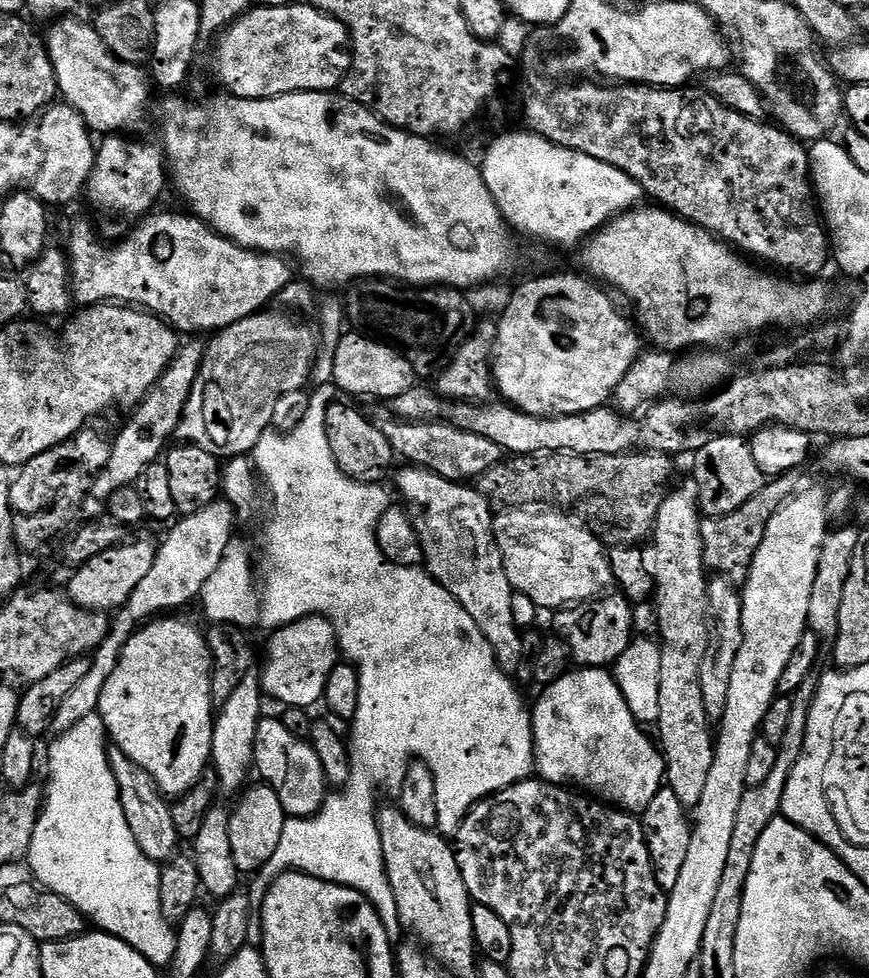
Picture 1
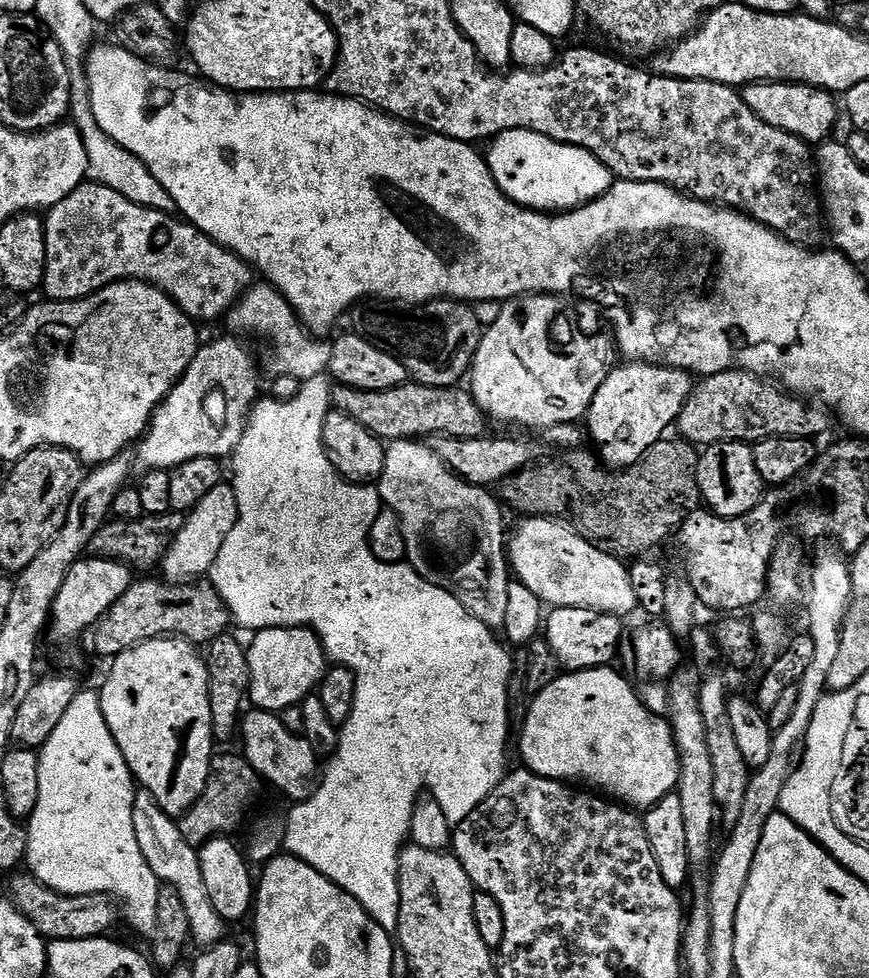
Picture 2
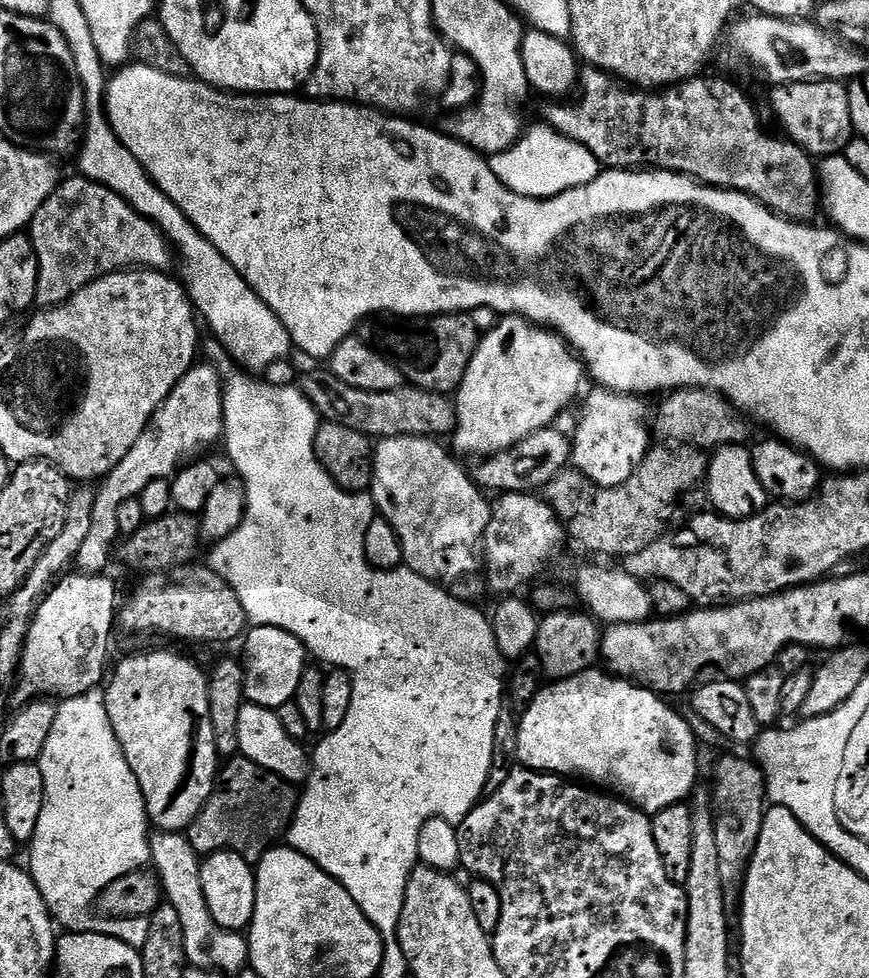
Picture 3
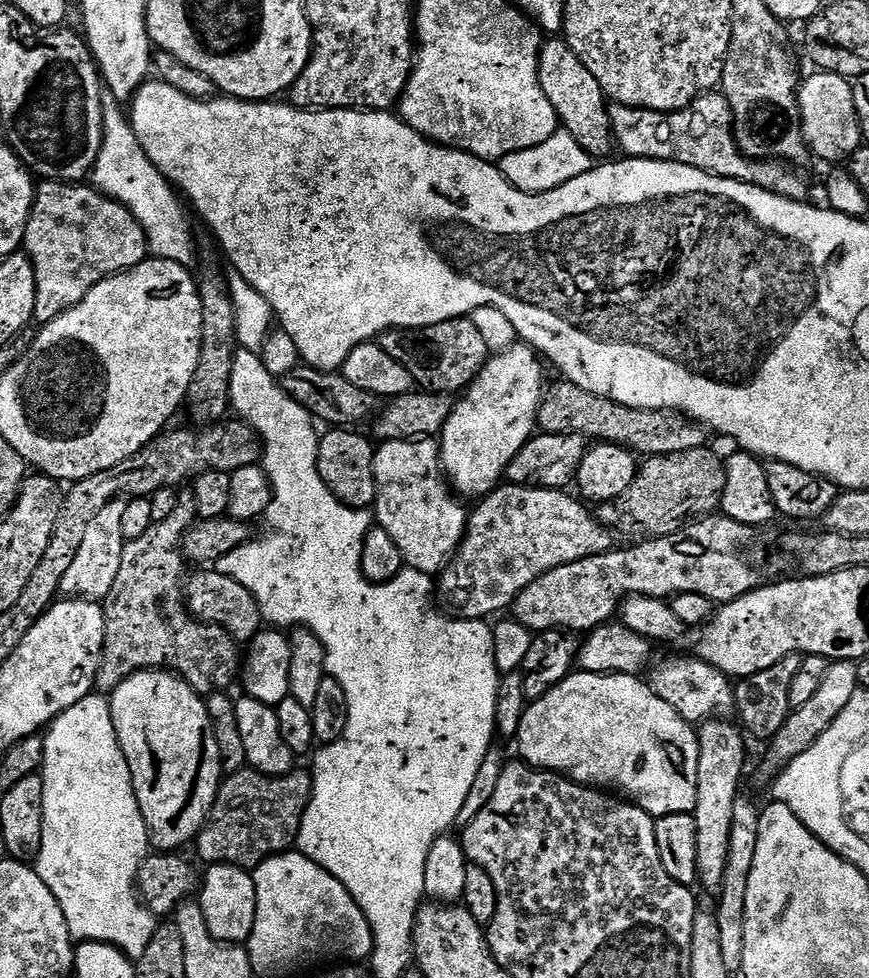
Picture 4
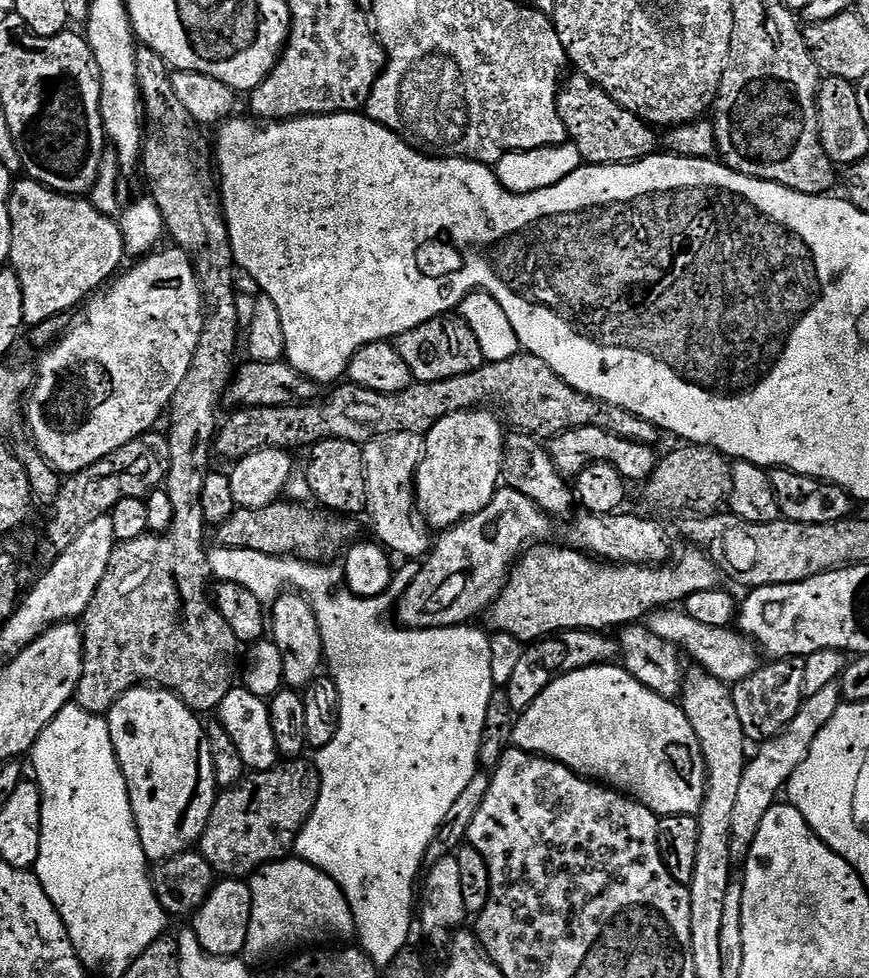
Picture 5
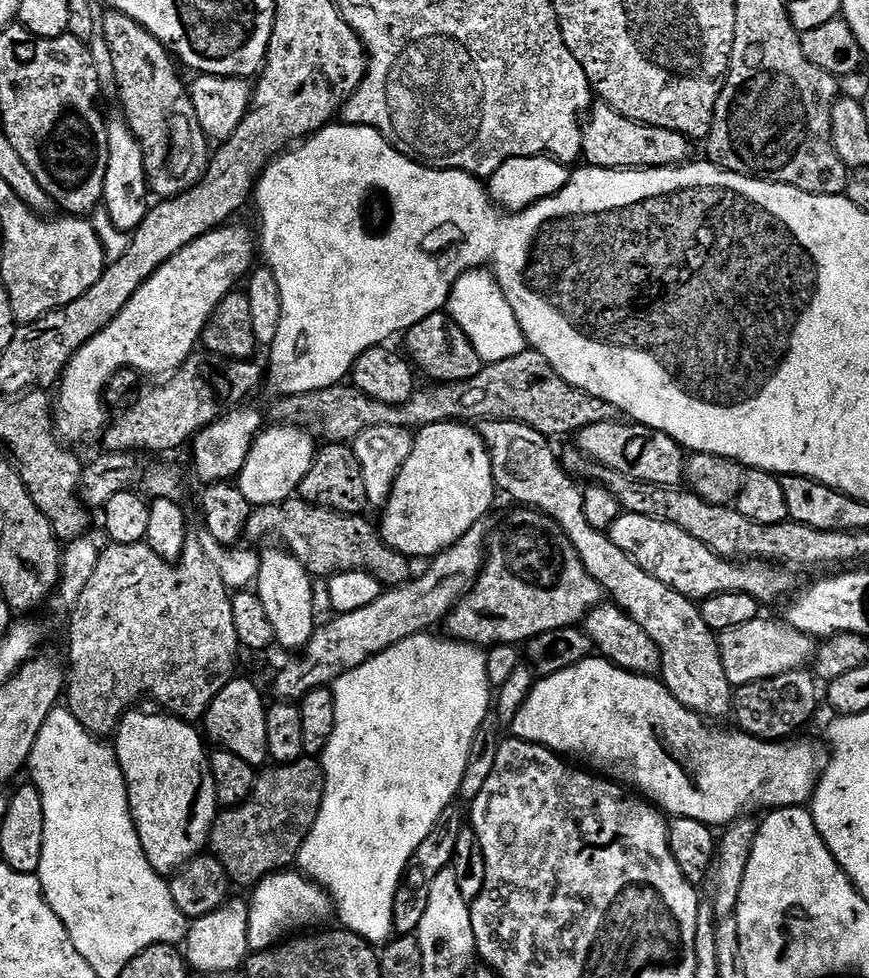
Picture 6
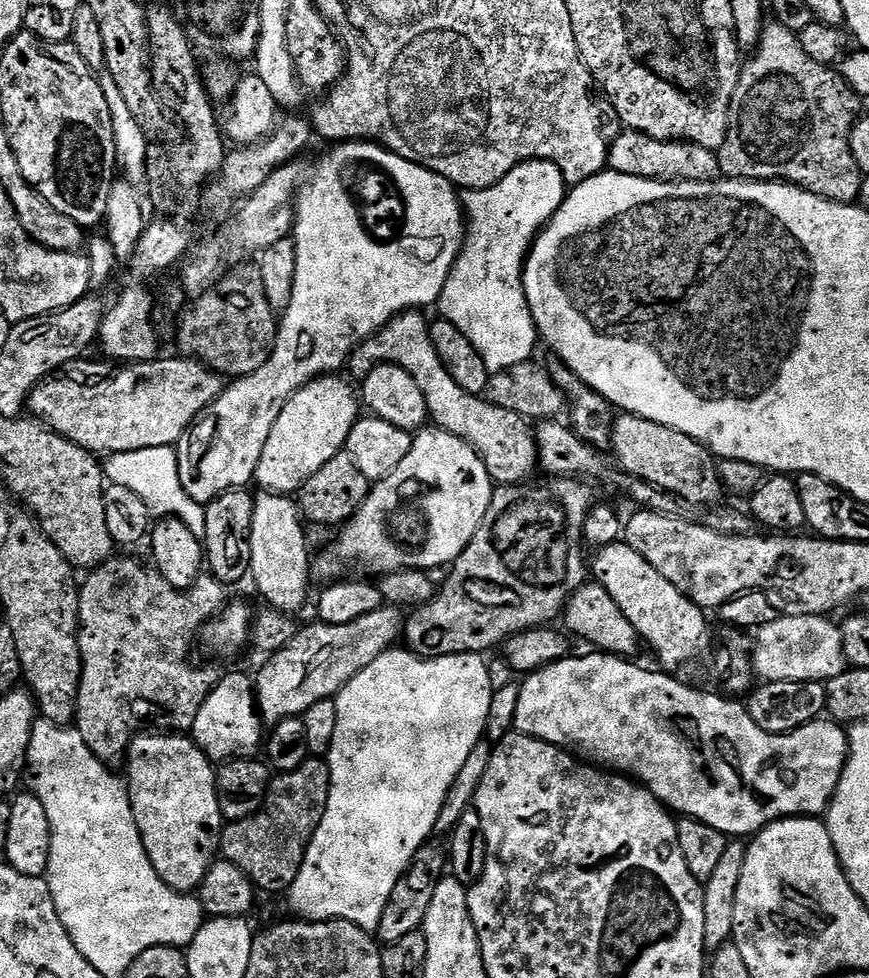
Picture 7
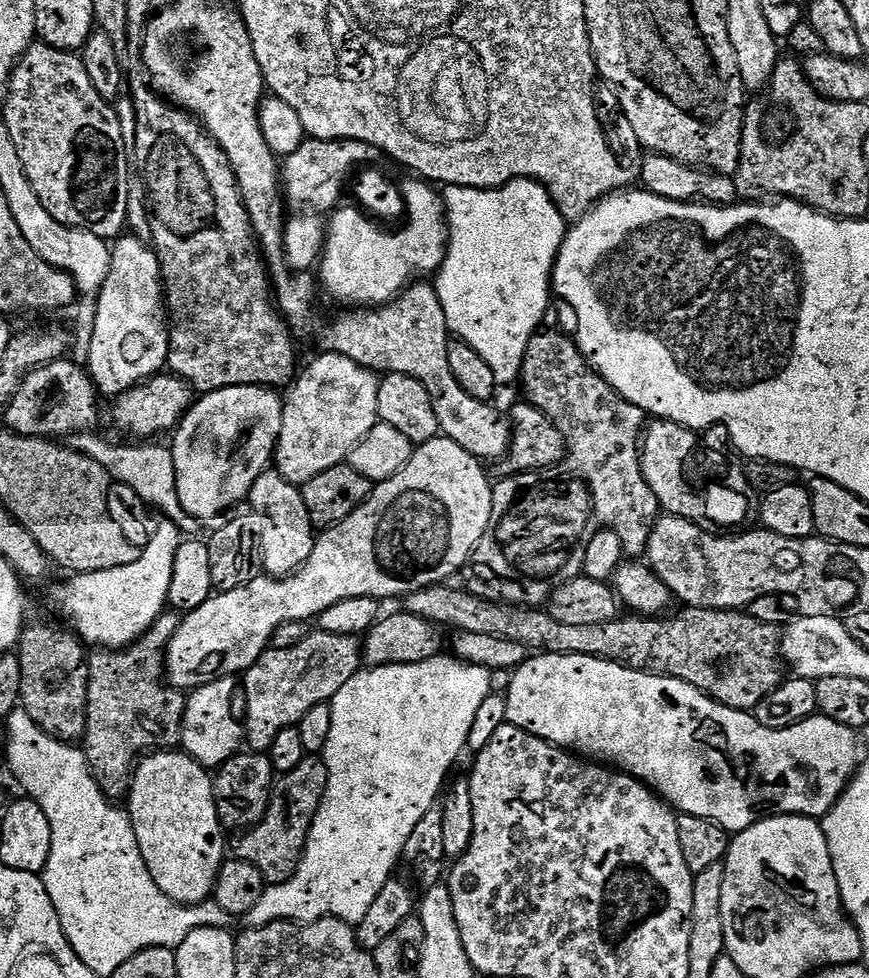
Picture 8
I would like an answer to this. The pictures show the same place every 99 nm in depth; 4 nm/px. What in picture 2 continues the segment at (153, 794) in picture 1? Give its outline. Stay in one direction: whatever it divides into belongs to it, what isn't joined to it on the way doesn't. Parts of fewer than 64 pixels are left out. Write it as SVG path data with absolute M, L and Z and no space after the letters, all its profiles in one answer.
M143 790L137 791L132 809L134 810L134 834L138 838L142 858L146 858L150 870L154 870L161 885L178 890L178 898L182 898L182 906L186 909L186 922L190 922L191 939L197 940L201 949L209 948L211 944L219 944L229 935L229 925L222 918L222 914L214 910L214 902L210 902L206 881L202 879L199 851L192 848L190 842L186 842L186 838L182 838L179 823L165 814L162 806L154 802L150 793Z

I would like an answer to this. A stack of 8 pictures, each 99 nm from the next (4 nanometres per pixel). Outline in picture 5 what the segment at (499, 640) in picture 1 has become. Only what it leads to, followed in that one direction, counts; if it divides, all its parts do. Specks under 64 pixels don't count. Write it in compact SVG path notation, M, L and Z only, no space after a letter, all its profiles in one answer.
M392 434L379 436L363 445L366 466L366 516L372 519L375 539L389 553L427 557L430 551L429 529L422 523L416 506L416 471L424 457L424 436Z

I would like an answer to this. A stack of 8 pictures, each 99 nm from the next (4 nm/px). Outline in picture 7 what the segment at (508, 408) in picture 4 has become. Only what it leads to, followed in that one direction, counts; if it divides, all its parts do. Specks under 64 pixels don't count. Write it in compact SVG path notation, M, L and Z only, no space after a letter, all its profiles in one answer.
M435 426L425 427L415 433L410 454L406 454L406 458L402 458L402 462L394 466L390 475L382 477L369 487L368 497L362 502L362 506L339 529L336 552L328 548L317 560L315 557L315 575L316 572L320 576L338 575L340 564L336 561L336 556L344 564L360 563L366 571L376 572L375 574L407 568L443 569L457 560L464 547L474 538L482 518L486 518L486 510L492 504L493 491L490 474L480 455L471 446L446 430Z

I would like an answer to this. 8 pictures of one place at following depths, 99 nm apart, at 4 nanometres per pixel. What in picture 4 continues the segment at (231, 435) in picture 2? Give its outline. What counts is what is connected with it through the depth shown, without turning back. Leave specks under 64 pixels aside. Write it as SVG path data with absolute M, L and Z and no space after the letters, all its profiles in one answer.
M123 499L111 500L100 511L98 516L86 526L86 534L82 534L82 544L74 554L74 562L70 562L70 570L60 583L60 592L68 598L103 601L114 586L114 578L118 578L118 566L122 566L122 550L126 543L122 534Z

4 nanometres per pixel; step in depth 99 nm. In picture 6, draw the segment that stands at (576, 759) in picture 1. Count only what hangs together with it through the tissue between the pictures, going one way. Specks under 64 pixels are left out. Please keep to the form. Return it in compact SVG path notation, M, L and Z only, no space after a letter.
M589 658L562 670L558 674L537 679L518 714L518 718L514 718L514 722L510 726L510 732L517 740L541 744L543 748L549 748L561 757L572 758L572 755L576 755L578 759L585 760L585 762L580 762L587 765L589 769L599 770L607 779L618 784L631 786L637 793L647 794L651 803L667 813L669 817L694 818L698 822L709 826L717 826L716 824L727 826L734 820L752 814L755 808L775 810L777 808L795 808L807 805L811 801L812 795L816 793L816 783L820 781L822 771L822 756L820 760L814 745L807 744L804 740L799 741L798 738L791 742L777 742L775 740L759 740L756 736L751 736L750 733L739 730L723 732L720 726L713 726L706 722L704 717L699 716L697 712L692 712L686 706L682 706L682 702L678 702L678 698L674 698L670 694L670 690L659 679L650 676L638 676L636 673L628 672L625 668L619 668L618 665L603 658Z

